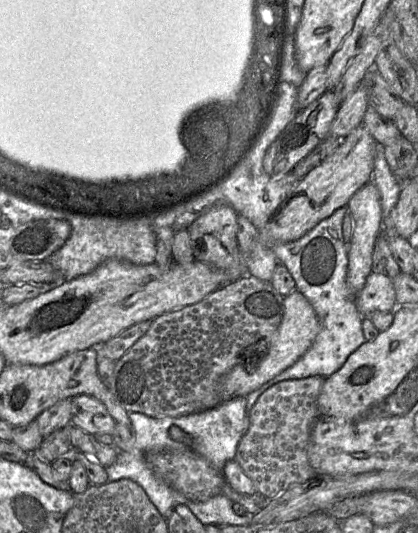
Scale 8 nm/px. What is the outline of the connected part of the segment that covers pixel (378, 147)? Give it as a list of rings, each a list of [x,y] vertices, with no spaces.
[[[378,142],[375,144],[372,182],[376,185],[380,193],[380,205],[383,219],[385,216],[389,216],[392,209],[395,207],[402,186],[390,171],[385,158],[385,147]]]

